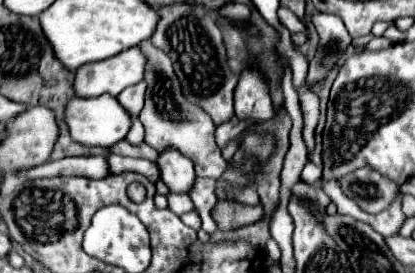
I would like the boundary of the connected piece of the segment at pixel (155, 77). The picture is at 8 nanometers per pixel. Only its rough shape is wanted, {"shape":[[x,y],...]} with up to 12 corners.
{"shape":[[141,42],[149,86],[139,114],[145,142],[189,156],[221,178],[211,116],[191,104],[163,50]]}

